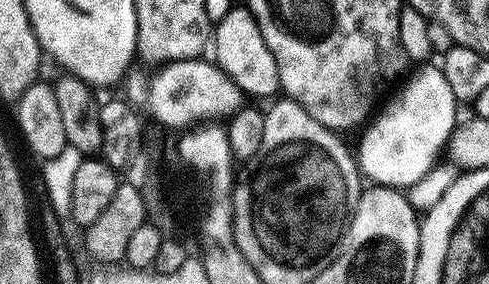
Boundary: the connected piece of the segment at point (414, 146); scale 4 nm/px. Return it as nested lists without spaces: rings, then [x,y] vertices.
[[[429,63],[418,69],[421,70],[409,82],[406,80],[400,86],[401,94],[380,110],[381,117],[379,113],[364,126],[359,169],[368,180],[369,177],[373,180],[370,182],[374,186],[405,191],[419,183],[434,168],[435,153],[446,146],[458,124],[459,103],[451,95],[451,87],[447,87],[440,68]]]

